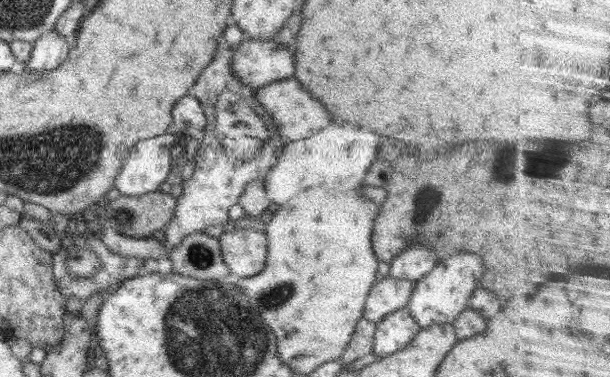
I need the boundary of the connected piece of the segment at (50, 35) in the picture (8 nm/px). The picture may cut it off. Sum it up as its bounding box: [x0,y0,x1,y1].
[24,30,73,72]

